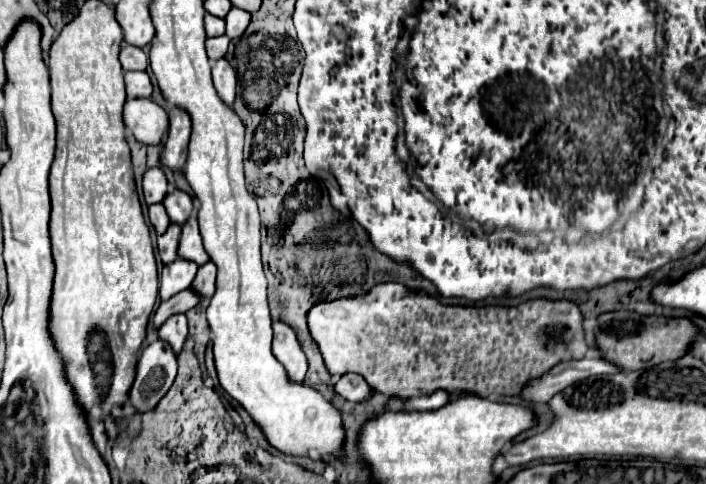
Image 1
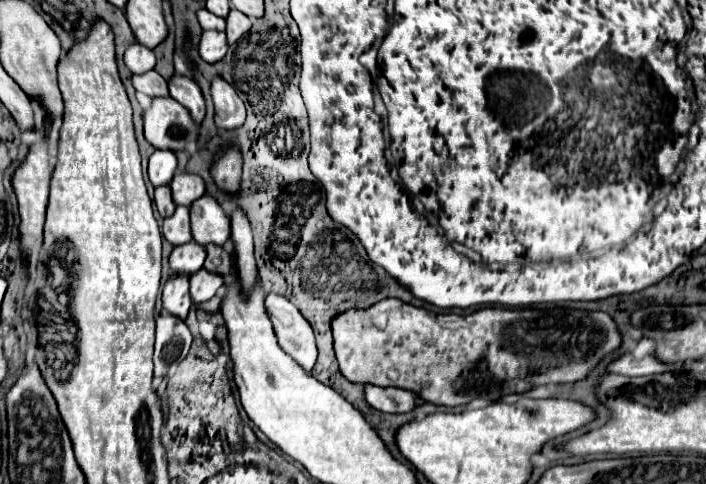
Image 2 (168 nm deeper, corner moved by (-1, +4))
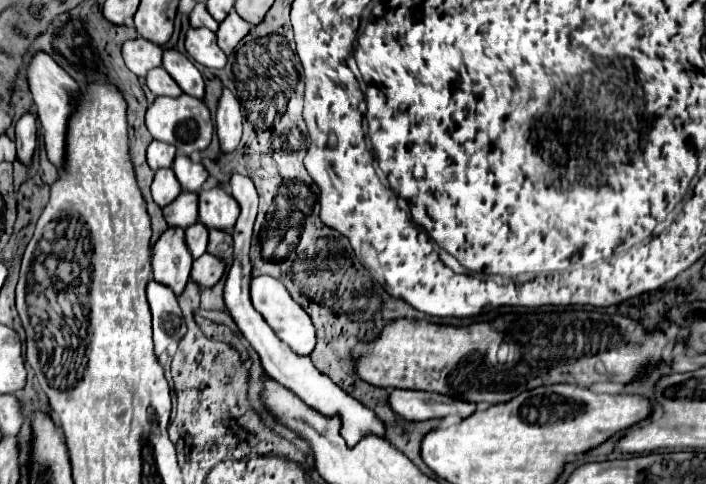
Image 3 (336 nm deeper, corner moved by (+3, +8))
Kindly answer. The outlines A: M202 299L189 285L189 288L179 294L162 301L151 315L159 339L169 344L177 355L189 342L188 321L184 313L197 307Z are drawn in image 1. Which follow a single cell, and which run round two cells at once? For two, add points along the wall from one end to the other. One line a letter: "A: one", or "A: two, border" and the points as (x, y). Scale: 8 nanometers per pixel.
A: two, border (183, 313), (170, 315), (159, 326), (159, 329)

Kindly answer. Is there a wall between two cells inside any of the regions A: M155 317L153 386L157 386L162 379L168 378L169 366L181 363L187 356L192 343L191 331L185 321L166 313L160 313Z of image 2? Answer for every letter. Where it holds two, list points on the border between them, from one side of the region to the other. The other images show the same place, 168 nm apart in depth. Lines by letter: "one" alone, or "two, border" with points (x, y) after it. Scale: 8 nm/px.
A: one

